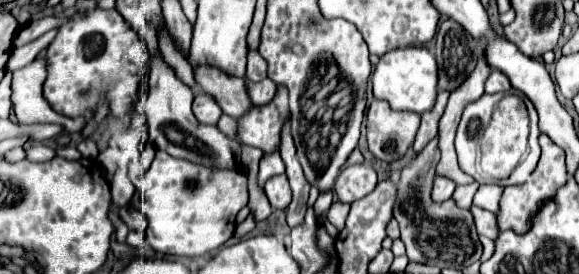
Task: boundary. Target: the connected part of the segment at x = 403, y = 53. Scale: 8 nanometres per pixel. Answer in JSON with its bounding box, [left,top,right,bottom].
[372,46,438,114]

